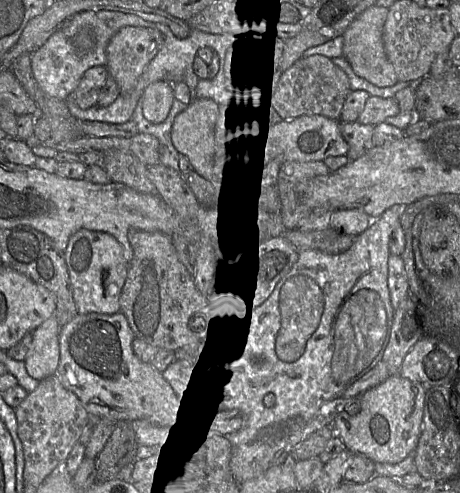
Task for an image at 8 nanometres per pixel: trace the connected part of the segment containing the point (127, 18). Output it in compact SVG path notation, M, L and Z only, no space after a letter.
M120 10L83 11L65 21L47 41L31 53L32 76L38 87L48 96L66 100L76 90L85 72L96 66L106 65L106 48L111 38L123 27L145 27L145 22L153 23L141 17Z

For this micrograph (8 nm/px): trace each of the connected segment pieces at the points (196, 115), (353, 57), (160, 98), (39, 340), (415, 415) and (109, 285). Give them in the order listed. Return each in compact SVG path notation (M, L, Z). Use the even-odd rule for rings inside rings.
M193 98L174 119L171 140L179 153L186 156L193 170L212 182L214 179L214 128L219 105L210 98Z
M370 6L351 23L343 34L343 56L353 71L361 78L380 88L388 88L399 82L393 65L387 58L383 43L383 28L388 17L389 8Z
M160 80L147 86L141 96L144 117L153 124L163 122L169 114L175 99L172 84Z
M52 315L31 332L32 343L24 360L28 374L39 382L56 374L59 364L60 325Z
M399 374L390 375L377 386L358 394L360 411L350 415L343 410L333 422L333 428L352 454L364 454L375 463L395 464L413 454L422 431L427 388Z
M80 229L72 234L63 254L78 314L115 314L120 311L119 299L127 278L128 263L118 241L105 232Z

